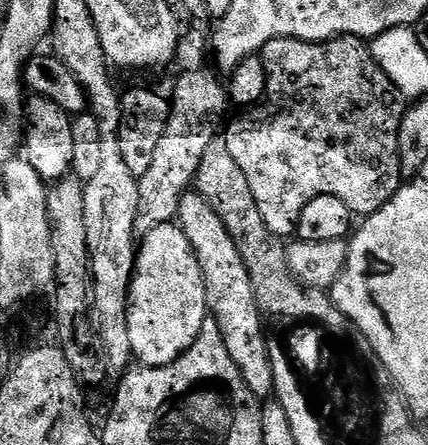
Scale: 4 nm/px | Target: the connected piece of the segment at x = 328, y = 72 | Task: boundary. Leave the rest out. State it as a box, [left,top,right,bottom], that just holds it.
[222,37,406,239]

